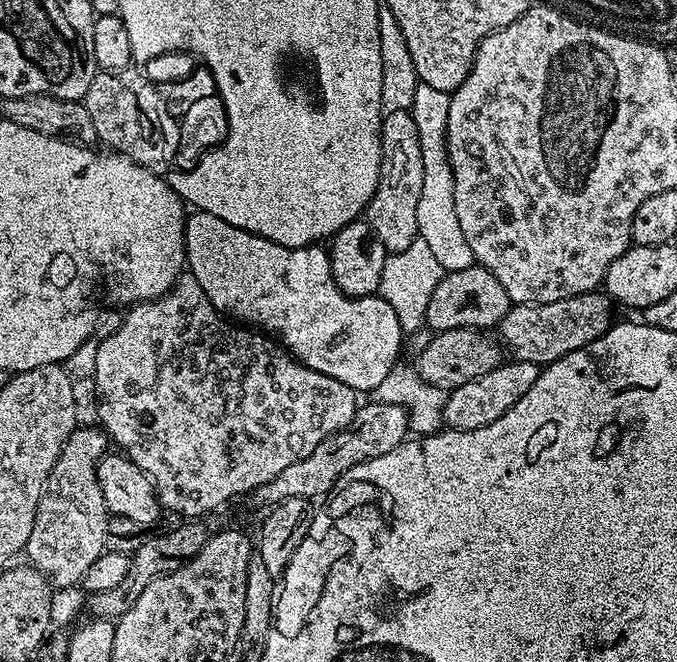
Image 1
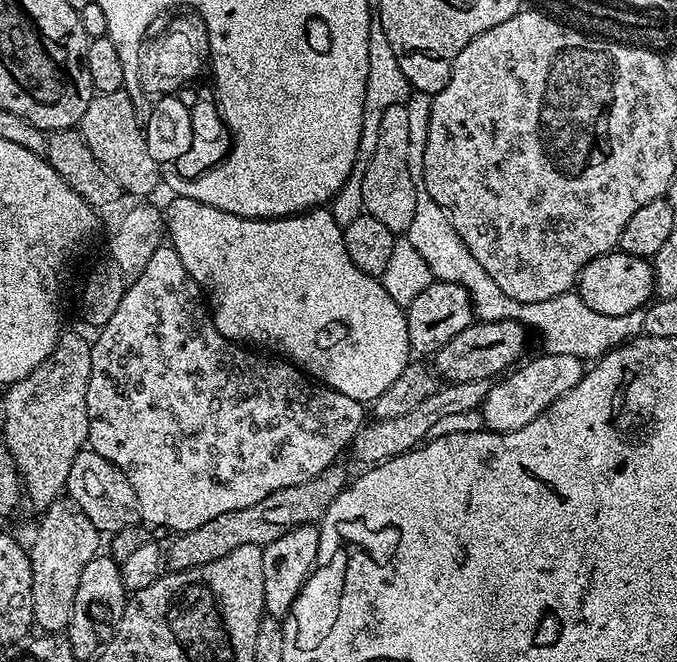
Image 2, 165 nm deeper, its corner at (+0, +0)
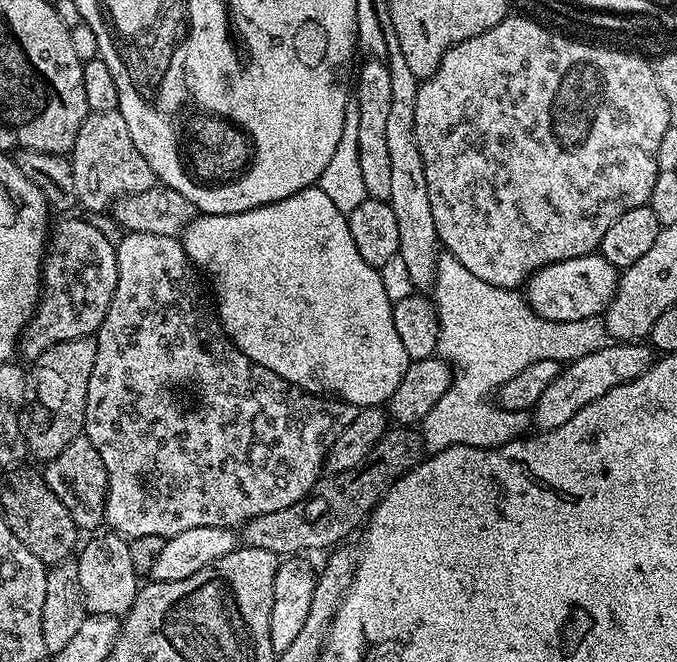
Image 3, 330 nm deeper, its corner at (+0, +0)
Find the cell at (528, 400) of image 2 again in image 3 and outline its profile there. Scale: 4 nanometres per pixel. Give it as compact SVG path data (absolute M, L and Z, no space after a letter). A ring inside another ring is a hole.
M609 342L602 350L594 350L594 354L565 363L558 378L554 378L554 382L542 390L542 398L538 398L534 409L535 427L539 431L549 432L563 426L574 418L574 414L578 414L578 410L582 410L582 406L590 406L590 402L602 398L602 394L638 378L653 363L653 349L644 342Z

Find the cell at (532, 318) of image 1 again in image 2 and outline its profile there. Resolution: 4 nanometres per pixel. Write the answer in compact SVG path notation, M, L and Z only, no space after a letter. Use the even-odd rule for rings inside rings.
M485 318L481 324L480 321L473 322L469 328L462 330L462 334L454 334L454 338L450 338L450 342L446 342L446 346L442 346L434 354L435 371L445 381L458 384L475 380L495 381L521 359L519 356L523 354L524 347L528 344L528 335L529 329L519 324L517 320Z

